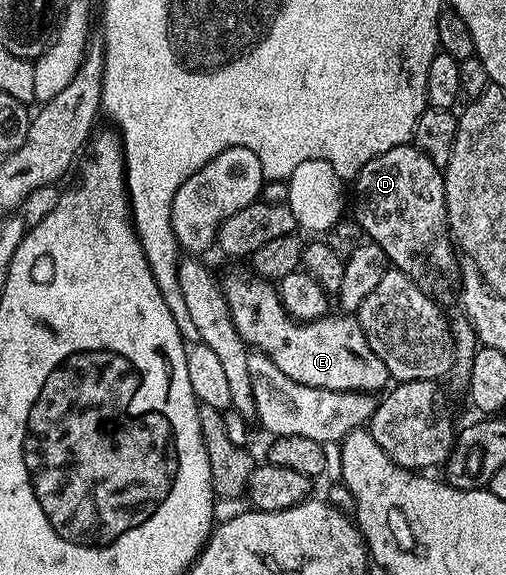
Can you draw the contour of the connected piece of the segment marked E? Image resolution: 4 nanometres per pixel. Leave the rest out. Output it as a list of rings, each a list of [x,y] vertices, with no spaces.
[[[246,267],[222,273],[221,283],[237,334],[254,351],[267,355],[277,370],[289,374],[295,382],[325,390],[372,394],[382,393],[388,387],[385,362],[369,350],[369,342],[354,315],[328,314],[319,320],[293,320],[281,306],[278,287]]]

